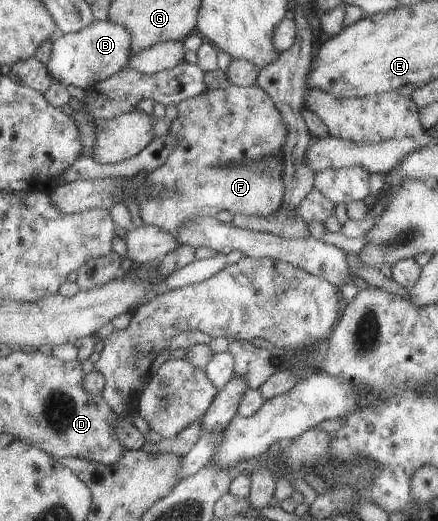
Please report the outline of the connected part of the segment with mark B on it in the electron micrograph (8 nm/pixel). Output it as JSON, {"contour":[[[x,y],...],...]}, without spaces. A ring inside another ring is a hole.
{"contour":[[[92,20],[90,25],[75,32],[61,34],[51,43],[51,55],[45,65],[49,76],[54,82],[63,86],[80,88],[83,91],[90,89],[100,80],[126,67],[132,56],[131,34],[120,24],[108,20]]]}

